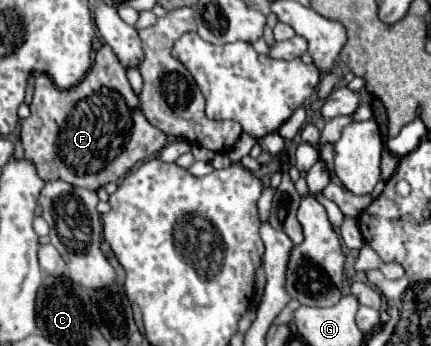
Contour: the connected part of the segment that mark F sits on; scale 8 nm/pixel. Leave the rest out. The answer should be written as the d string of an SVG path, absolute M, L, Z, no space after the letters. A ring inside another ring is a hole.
M106 43L96 51L96 59L88 75L70 89L58 89L44 73L36 75L36 89L30 109L32 115L22 121L22 145L26 159L34 161L38 175L44 181L64 179L76 187L98 189L110 181L120 181L132 165L150 155L156 155L168 143L166 135L158 127L150 125L150 121L146 121L146 117L142 115L138 97L126 77L126 69Z

